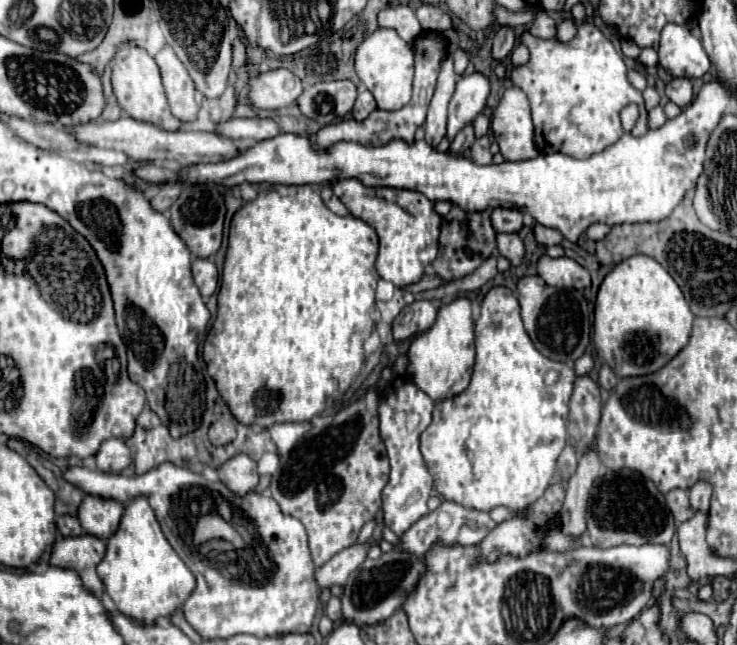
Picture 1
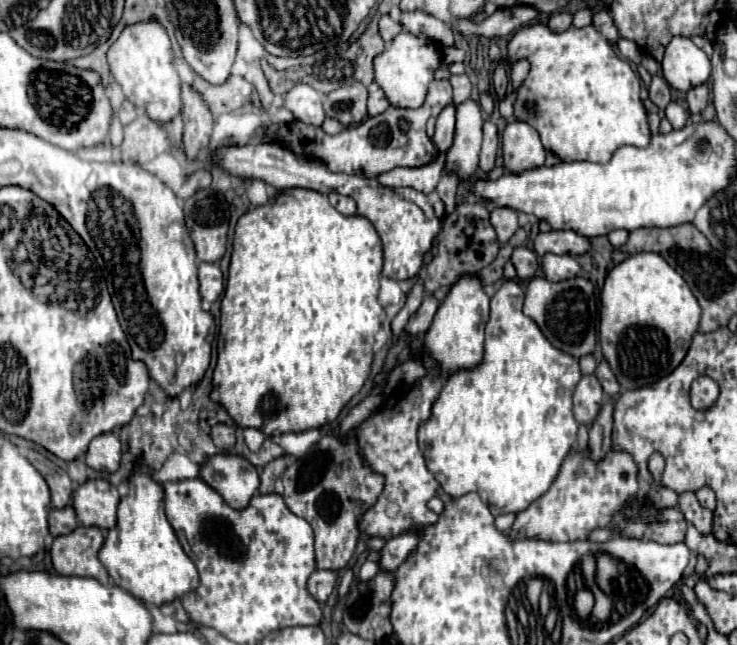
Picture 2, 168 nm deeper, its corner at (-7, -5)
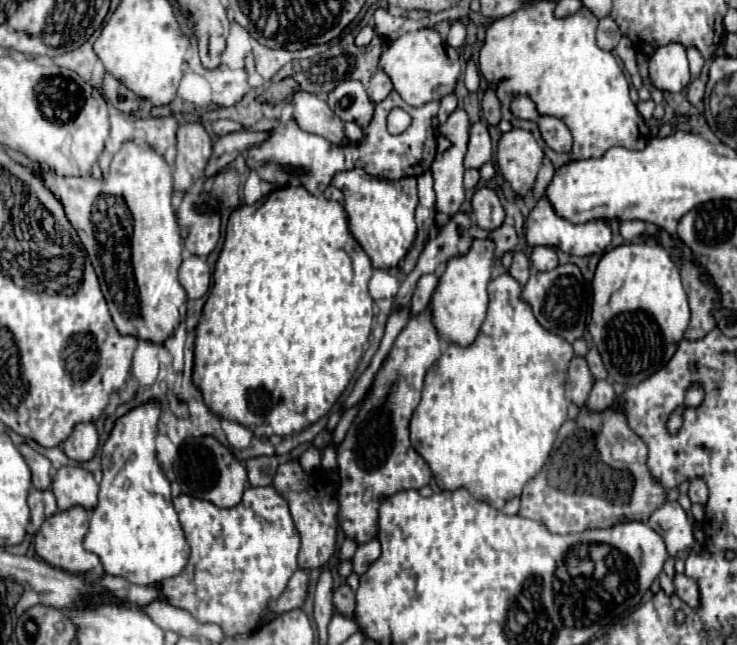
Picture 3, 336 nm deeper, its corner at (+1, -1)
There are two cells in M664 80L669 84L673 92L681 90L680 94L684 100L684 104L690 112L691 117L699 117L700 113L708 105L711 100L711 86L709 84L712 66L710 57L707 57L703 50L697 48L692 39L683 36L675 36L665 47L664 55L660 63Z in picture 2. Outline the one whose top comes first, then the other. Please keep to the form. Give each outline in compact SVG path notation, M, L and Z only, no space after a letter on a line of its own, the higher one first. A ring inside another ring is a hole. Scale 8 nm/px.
M675 36L665 47L660 66L668 86L675 93L681 90L681 95L691 87L709 83L712 72L710 57L683 36Z
M704 83L695 88L691 87L691 90L682 94L682 96L687 98L687 102L684 100L684 104L690 112L691 117L695 117L695 115L699 117L700 113L711 100L711 86L709 83Z

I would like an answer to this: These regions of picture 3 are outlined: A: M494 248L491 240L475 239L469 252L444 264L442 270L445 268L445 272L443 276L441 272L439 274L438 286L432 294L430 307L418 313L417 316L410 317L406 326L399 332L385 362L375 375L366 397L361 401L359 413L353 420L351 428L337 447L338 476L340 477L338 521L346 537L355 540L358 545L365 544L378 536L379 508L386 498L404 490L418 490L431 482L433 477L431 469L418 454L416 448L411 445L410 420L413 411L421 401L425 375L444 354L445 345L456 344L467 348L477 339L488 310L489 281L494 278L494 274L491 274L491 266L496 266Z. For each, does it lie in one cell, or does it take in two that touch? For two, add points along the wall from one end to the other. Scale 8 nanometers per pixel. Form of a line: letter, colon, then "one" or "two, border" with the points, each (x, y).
A: two, border (429, 308), (432, 323), (445, 344)

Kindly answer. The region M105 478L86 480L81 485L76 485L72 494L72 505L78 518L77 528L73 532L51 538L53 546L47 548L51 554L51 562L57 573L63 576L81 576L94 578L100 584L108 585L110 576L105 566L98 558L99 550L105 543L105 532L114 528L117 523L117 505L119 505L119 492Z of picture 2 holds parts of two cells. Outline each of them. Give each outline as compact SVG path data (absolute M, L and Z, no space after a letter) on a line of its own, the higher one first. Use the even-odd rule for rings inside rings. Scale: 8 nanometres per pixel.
M105 478L86 480L76 485L72 494L72 505L78 523L83 526L96 526L106 532L117 523L119 492Z
M78 524L73 532L51 538L53 546L47 548L57 573L63 576L94 578L100 584L108 585L110 576L98 558L105 543L105 532L96 526Z

